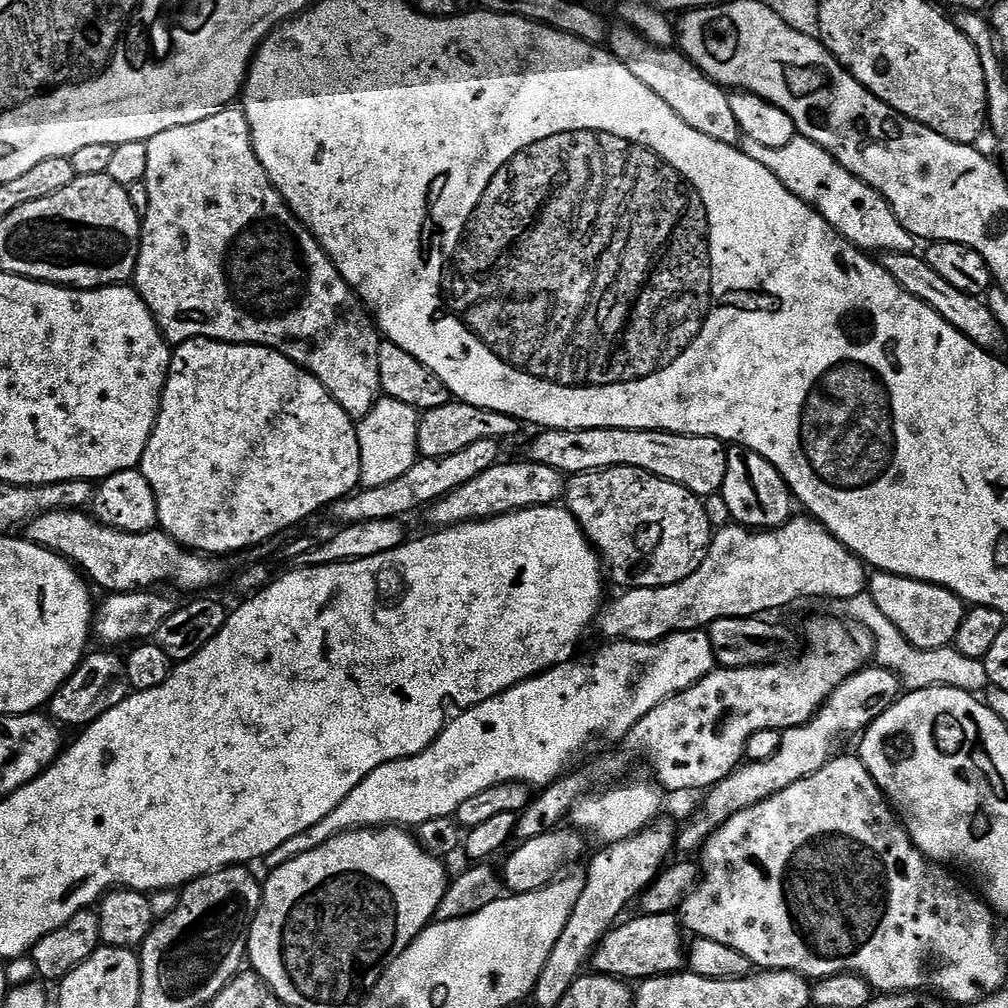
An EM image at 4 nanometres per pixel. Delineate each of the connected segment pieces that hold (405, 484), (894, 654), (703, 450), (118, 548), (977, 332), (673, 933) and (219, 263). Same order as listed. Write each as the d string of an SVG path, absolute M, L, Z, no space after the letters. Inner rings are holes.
M479 440L466 446L466 450L458 450L458 454L450 454L441 460L429 456L417 459L416 464L410 466L410 470L406 470L406 474L402 474L400 478L394 478L386 486L364 488L355 494L349 494L331 505L330 513L340 526L370 522L372 519L404 518L407 512L412 512L423 504L431 505L458 486L478 478L478 474L486 474L486 470L490 470L490 466L501 459L500 447L501 441Z
M868 592L856 595L852 601L849 601L848 608L850 608L851 618L856 623L864 626L874 638L875 663L895 674L907 691L948 687L978 694L989 687L990 681L983 661L966 658L965 655L962 655L952 646L938 649L918 649L883 614ZM980 690L981 692L979 692Z
M545 428L535 433L531 459L565 474L594 472L604 468L638 467L652 475L678 483L694 495L709 498L721 491L726 478L728 448L723 440L713 436L683 436L673 432L653 432L647 428Z
M84 510L44 512L28 521L26 531L27 539L72 561L95 587L97 584L105 588L108 594L139 592L160 586L156 584L173 584L184 592L200 594L205 591L203 588L214 587L224 572L219 559L186 550L163 530L123 532L106 526Z
M887 253L880 263L908 293L914 294L924 304L930 305L944 321L950 322L959 332L966 337L970 337L980 347L991 352L997 351L996 348L1004 342L1006 330L994 318L994 314L988 308L987 303L979 297L971 296L967 292L951 286L950 282L946 282L937 271L934 271L921 255L918 257L912 254L914 253Z
M637 914L633 920L627 920L609 928L595 947L595 971L599 975L618 976L629 982L643 982L651 976L669 976L671 972L681 971L685 967L685 933L682 931L681 921L675 915L668 920L650 920L646 915Z
M229 106L210 114L201 121L190 122L188 126L174 126L170 130L162 130L162 134L154 134L147 142L146 174L143 184L146 186L148 205L142 213L140 226L140 253L136 259L134 269L134 287L152 311L160 332L169 345L184 344L188 340L220 340L224 344L258 344L262 348L275 348L283 356L289 356L295 364L300 365L306 372L311 372L322 382L322 386L346 410L346 414L353 418L362 418L370 414L372 405L381 399L380 375L378 374L378 350L382 343L381 333L378 331L369 311L360 303L353 288L338 274L334 262L322 250L322 246L311 232L296 219L288 208L282 194L273 186L272 179L262 170L262 162L258 162L258 154L254 154L250 126L244 117L244 109L240 106ZM272 247L280 252L280 260L288 264L288 268L276 268L272 272L272 293L267 296L264 292L252 292L252 251L255 248Z

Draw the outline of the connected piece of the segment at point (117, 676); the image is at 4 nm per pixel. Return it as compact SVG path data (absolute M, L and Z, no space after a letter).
M112 650L106 651L110 652L89 651L74 670L74 674L52 695L50 716L57 725L69 724L75 730L83 729L130 695L125 657L115 656L112 653L115 651Z

